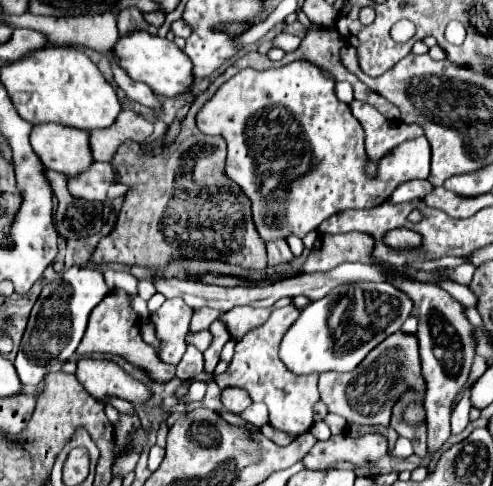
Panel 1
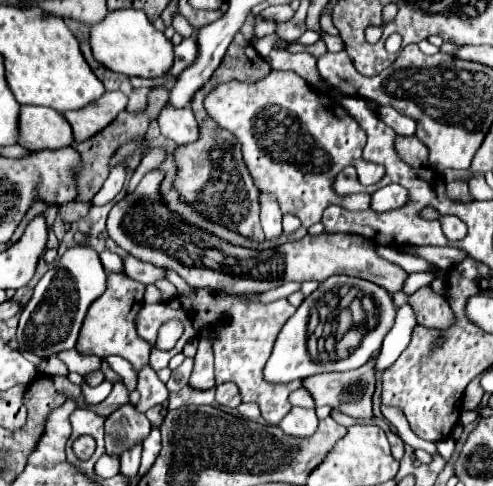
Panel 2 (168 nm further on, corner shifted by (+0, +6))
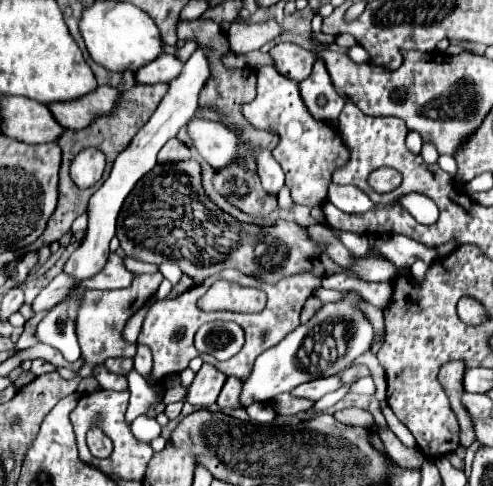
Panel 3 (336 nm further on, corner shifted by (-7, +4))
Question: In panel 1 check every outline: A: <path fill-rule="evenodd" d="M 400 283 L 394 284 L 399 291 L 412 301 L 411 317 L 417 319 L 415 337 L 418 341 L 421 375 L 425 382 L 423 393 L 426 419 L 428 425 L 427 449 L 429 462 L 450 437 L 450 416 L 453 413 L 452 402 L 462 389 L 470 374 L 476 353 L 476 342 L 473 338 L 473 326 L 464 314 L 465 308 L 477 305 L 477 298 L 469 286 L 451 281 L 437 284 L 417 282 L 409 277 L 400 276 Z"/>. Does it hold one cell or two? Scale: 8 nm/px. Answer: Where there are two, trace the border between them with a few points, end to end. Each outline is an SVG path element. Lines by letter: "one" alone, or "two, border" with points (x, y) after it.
A: two, border (438, 285), (451, 296), (464, 308)

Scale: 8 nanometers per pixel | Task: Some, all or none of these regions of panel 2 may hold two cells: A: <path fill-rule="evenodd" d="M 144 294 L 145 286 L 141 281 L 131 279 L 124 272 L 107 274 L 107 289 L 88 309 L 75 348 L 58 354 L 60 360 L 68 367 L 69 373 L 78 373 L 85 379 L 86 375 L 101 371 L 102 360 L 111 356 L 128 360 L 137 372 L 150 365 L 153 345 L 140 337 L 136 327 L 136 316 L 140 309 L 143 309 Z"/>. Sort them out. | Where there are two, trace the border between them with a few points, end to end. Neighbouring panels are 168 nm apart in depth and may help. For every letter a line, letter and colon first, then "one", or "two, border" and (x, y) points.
A: two, border (75, 348), (82, 354), (95, 355), (102, 359)

